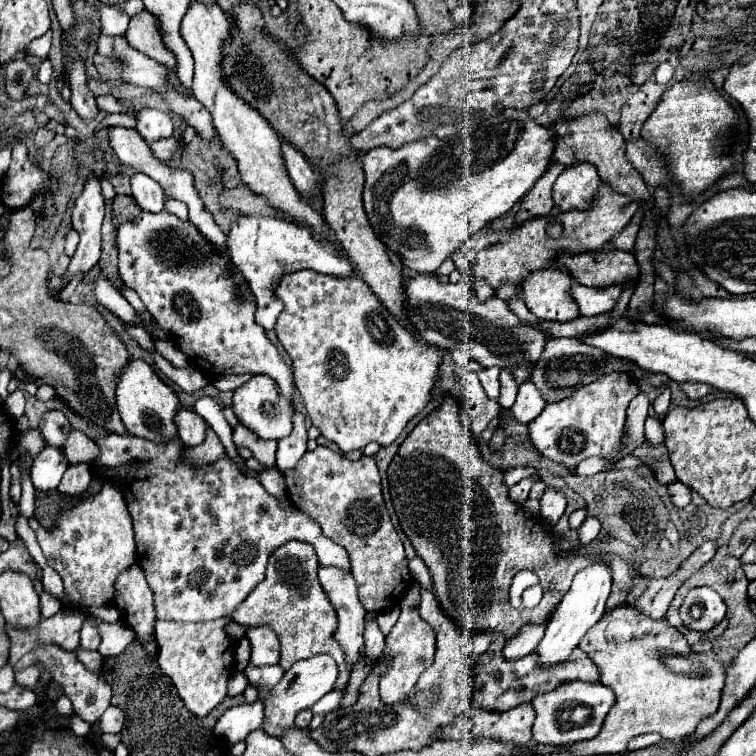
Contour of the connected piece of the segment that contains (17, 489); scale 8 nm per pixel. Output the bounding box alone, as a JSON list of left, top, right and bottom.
[10,461,22,503]

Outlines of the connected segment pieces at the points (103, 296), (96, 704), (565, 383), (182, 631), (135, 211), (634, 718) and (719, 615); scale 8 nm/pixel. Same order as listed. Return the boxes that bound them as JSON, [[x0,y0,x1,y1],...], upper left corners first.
[[94,273,136,327],[34,645,112,723],[530,339,672,403],[156,617,234,717],[112,195,140,227],[558,605,728,755],[682,587,726,633]]

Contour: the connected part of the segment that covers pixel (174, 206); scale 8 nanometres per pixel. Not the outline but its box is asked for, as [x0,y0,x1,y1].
[166,199,188,221]

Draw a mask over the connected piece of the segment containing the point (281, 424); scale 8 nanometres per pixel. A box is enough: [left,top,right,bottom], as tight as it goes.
[232,375,294,439]

